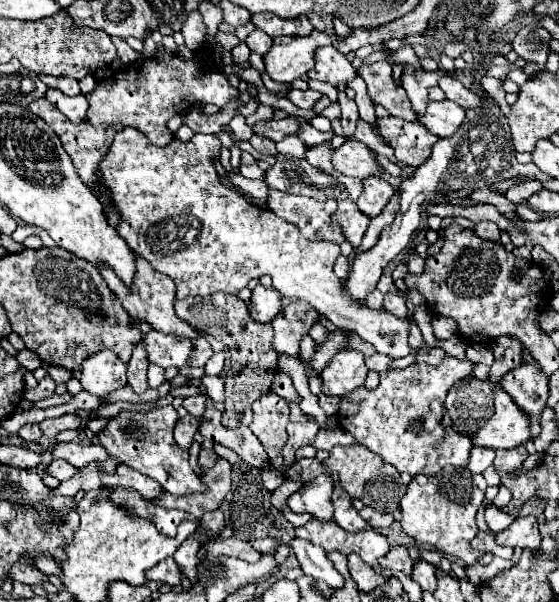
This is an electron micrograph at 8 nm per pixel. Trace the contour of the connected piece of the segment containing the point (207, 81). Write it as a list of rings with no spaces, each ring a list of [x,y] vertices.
[[[176,55],[176,57],[172,59],[172,63],[162,63],[162,61],[156,61],[156,59],[146,59],[146,61],[132,63],[132,65],[128,67],[128,71],[122,69],[122,71],[114,73],[110,79],[100,81],[100,83],[94,87],[94,91],[88,95],[90,109],[88,109],[88,115],[86,115],[86,117],[82,119],[82,123],[78,123],[78,125],[74,125],[66,115],[62,115],[62,113],[58,111],[58,107],[50,105],[44,97],[32,101],[32,103],[28,105],[28,109],[30,109],[34,115],[42,117],[42,119],[60,135],[60,141],[62,141],[66,153],[70,155],[70,159],[72,159],[72,163],[74,163],[74,167],[76,167],[80,179],[90,187],[92,181],[98,181],[98,165],[100,165],[102,157],[108,153],[110,143],[112,143],[112,137],[114,137],[120,129],[124,129],[126,126],[138,129],[138,131],[142,131],[152,143],[158,147],[164,147],[164,145],[168,145],[168,143],[174,139],[174,135],[172,135],[168,129],[164,129],[166,123],[168,123],[168,119],[170,119],[172,115],[176,115],[176,113],[180,113],[180,111],[188,111],[188,109],[192,109],[192,107],[198,105],[198,103],[204,103],[204,105],[206,105],[206,103],[212,103],[212,105],[218,105],[218,107],[222,109],[224,105],[228,105],[228,101],[236,99],[238,95],[240,95],[240,91],[228,83],[228,79],[226,79],[226,75],[224,75],[222,71],[218,71],[214,65],[210,65],[210,59],[198,59],[198,61],[194,63],[194,61],[186,61],[184,57]]]

